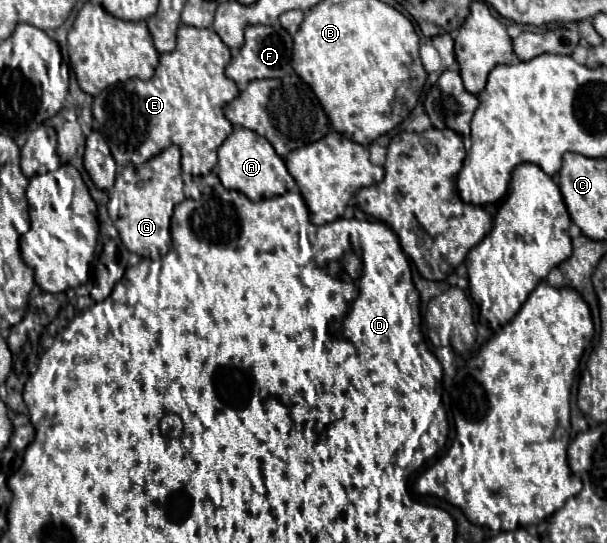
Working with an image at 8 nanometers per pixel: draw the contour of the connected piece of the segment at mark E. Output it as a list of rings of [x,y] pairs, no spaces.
[[[180,25],[176,49],[160,55],[160,65],[150,81],[128,79],[116,83],[94,97],[92,115],[100,125],[100,133],[106,137],[110,149],[120,155],[118,163],[144,163],[158,155],[170,143],[178,145],[182,151],[182,169],[190,175],[208,175],[216,165],[216,149],[232,133],[230,121],[224,117],[224,105],[232,101],[240,91],[234,81],[224,75],[230,61],[230,49],[222,43],[214,29],[198,29],[190,25]]]

